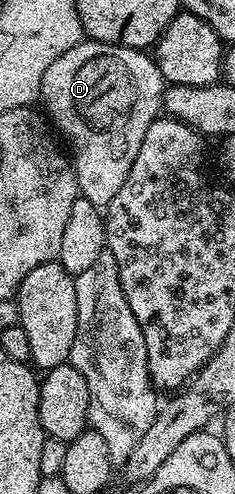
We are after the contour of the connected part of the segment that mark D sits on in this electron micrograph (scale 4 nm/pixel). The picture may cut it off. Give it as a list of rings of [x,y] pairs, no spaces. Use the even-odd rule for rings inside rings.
[[[92,39],[84,40],[70,51],[65,51],[47,67],[40,85],[39,99],[45,105],[44,112],[50,124],[55,125],[54,130],[58,134],[63,133],[71,147],[71,164],[76,173],[80,196],[95,203],[100,209],[109,205],[139,153],[147,128],[162,116],[166,88],[166,79],[148,52],[103,44]]]

